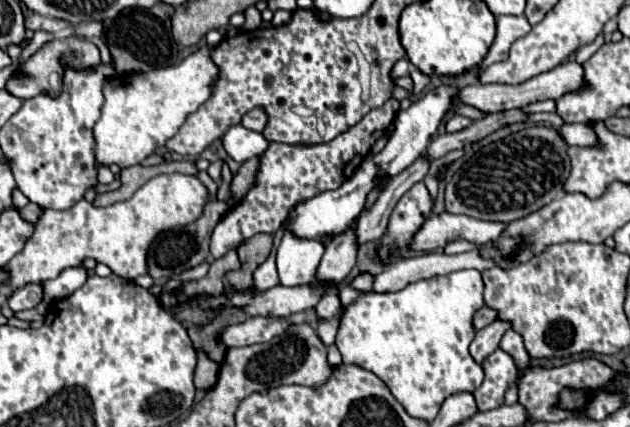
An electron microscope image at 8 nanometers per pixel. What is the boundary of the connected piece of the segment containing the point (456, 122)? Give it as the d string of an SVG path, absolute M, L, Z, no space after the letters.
M452 116L448 122L446 122L446 130L448 132L458 132L458 130L464 130L466 126L470 126L472 120L466 118L466 116Z

